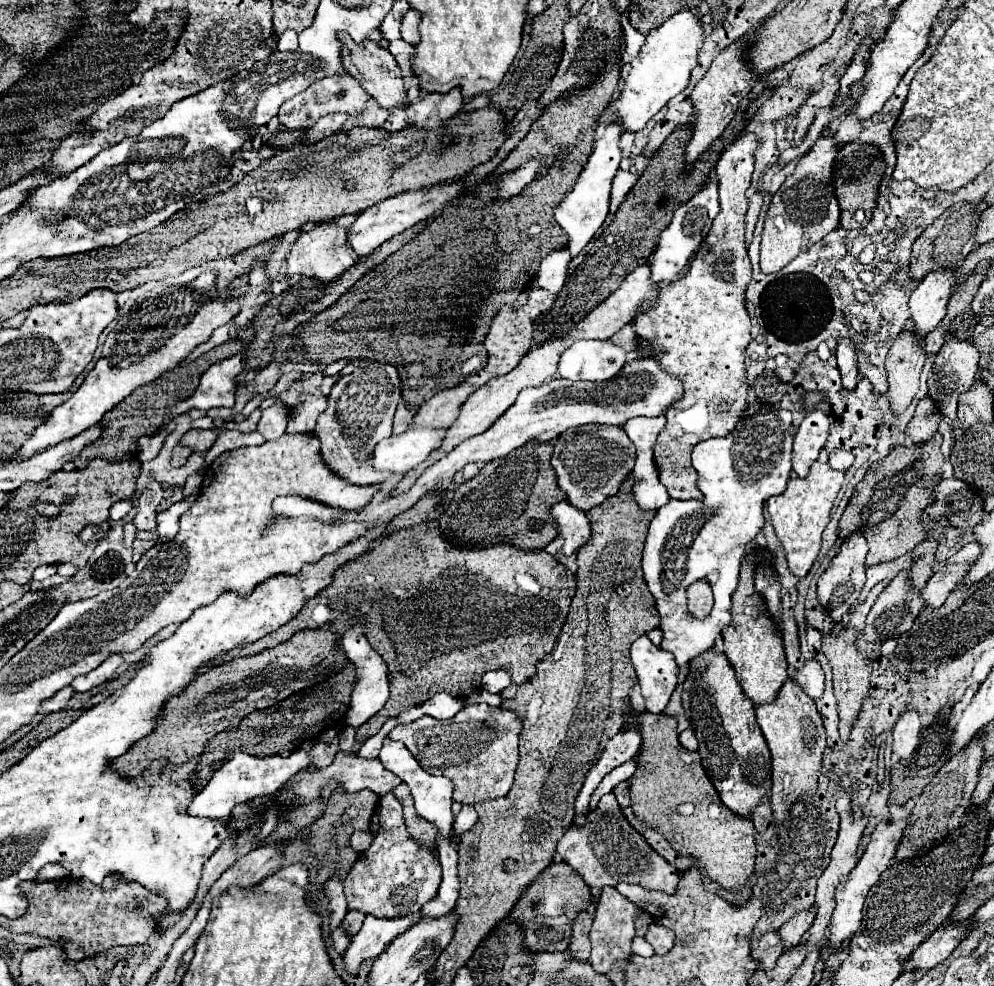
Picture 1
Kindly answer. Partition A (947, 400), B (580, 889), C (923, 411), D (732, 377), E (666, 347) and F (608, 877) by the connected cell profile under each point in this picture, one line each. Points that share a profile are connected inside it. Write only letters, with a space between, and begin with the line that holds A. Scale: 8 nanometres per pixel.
A
B
C
D E
F

